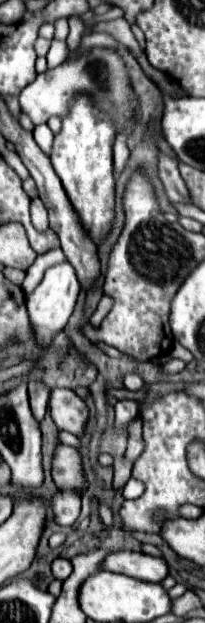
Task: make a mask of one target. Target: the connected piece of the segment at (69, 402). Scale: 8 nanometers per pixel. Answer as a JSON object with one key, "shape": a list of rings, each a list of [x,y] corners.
{"shape":[[[54,388],[50,394],[50,414],[58,430],[66,430],[78,438],[84,436],[88,422],[88,406],[68,388]]]}

